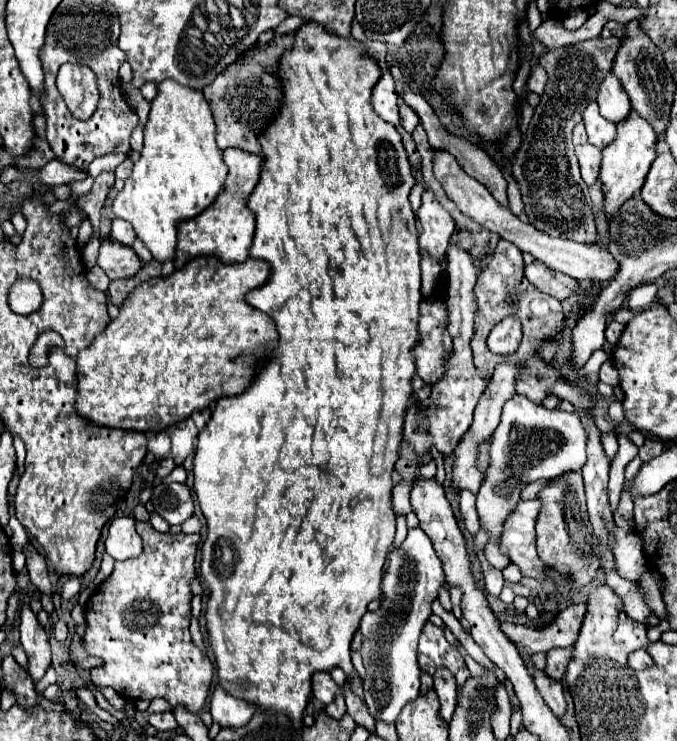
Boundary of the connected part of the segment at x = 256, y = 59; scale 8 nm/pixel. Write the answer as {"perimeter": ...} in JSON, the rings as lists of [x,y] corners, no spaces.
{"perimeter":[[[275,34],[273,40],[267,46],[255,44],[237,62],[229,64],[213,84],[209,84],[205,88],[205,92],[209,92],[207,102],[211,106],[211,112],[213,112],[213,118],[215,118],[215,124],[217,124],[217,146],[221,150],[225,150],[225,148],[241,148],[241,150],[251,152],[251,154],[263,154],[261,152],[261,144],[259,144],[259,136],[263,136],[265,130],[273,124],[273,120],[277,118],[277,114],[281,112],[281,106],[283,106],[281,78],[277,76],[279,60],[287,50],[293,48],[293,44],[295,44],[295,36],[293,34]]]}

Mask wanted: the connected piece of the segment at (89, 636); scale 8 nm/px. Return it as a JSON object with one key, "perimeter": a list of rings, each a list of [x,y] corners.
{"perimeter":[[[137,522],[137,534],[143,538],[143,554],[123,562],[115,562],[113,574],[93,592],[85,604],[87,632],[83,646],[89,656],[103,660],[101,666],[91,670],[95,686],[111,686],[123,698],[165,698],[173,708],[185,704],[191,712],[199,712],[209,696],[215,668],[211,660],[193,644],[189,636],[191,618],[191,590],[189,580],[195,576],[195,554],[199,534],[161,534],[149,522]]]}

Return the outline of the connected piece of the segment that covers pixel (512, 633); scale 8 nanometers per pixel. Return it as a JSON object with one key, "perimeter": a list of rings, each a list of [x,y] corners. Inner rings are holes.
{"perimeter":[[[571,604],[563,612],[553,619],[551,612],[545,612],[541,623],[535,628],[519,626],[513,622],[499,620],[499,626],[503,634],[517,646],[523,648],[529,656],[535,652],[549,652],[551,648],[569,648],[573,646],[573,640],[577,640],[577,632],[581,628],[581,620],[585,616],[585,604]],[[550,623],[549,626],[545,626]],[[545,626],[545,628],[542,628]]]}

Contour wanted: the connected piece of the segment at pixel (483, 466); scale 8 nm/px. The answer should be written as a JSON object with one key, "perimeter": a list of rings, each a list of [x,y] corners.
{"perimeter":[[[483,440],[481,444],[479,444],[479,454],[477,454],[477,468],[481,470],[481,472],[487,472],[487,468],[489,468],[489,444],[491,444],[491,440]]]}

